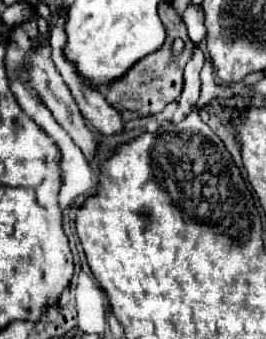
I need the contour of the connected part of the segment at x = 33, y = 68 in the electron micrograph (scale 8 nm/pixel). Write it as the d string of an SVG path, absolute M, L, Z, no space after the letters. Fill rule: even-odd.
M46 42L38 44L36 50L34 50L32 56L30 56L30 64L28 64L28 84L30 84L32 90L36 90L36 94L40 96L40 100L42 100L42 102L46 104L46 108L52 112L54 120L70 134L70 138L72 138L74 144L82 150L82 154L88 158L88 162L92 162L94 156L96 156L98 142L96 142L96 138L94 138L92 128L88 128L86 120L82 118L82 114L80 114L80 110L78 110L78 106L76 106L76 102L74 102L68 86L66 86L64 80L60 78L56 66L54 66L54 62L52 62L50 46L48 46Z

